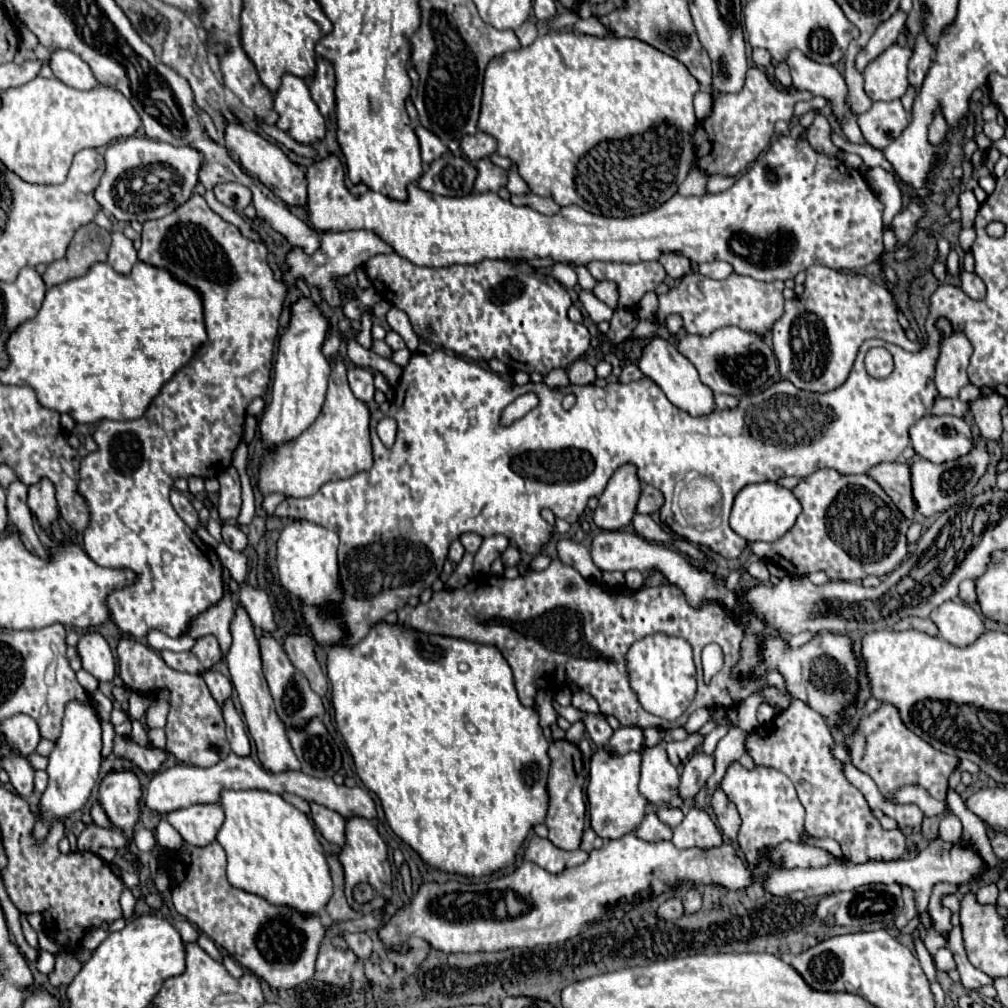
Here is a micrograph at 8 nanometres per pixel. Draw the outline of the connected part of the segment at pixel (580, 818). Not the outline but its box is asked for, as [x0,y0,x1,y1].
[545,741,585,851]

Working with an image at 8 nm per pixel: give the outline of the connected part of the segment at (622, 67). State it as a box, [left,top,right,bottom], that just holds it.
[477,31,699,217]

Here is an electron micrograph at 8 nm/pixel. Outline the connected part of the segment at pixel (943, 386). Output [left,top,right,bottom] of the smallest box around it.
[935,319,973,399]

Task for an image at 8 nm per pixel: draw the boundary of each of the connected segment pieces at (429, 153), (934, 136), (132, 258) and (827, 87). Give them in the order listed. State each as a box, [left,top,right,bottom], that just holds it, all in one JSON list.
[[415,125,447,165],[929,113,947,143],[107,233,137,273],[787,49,865,143]]

